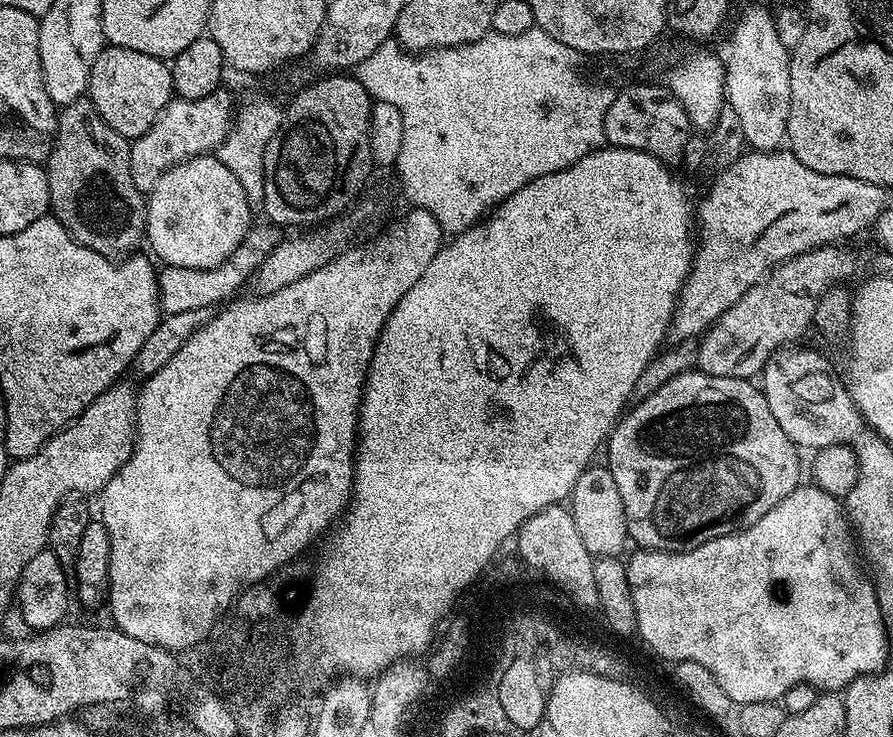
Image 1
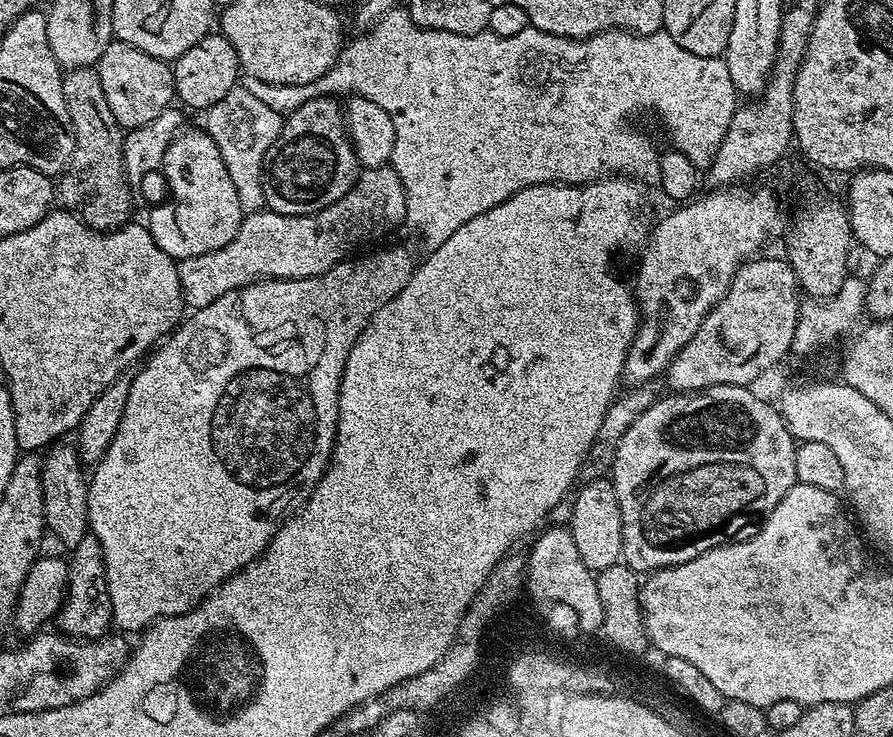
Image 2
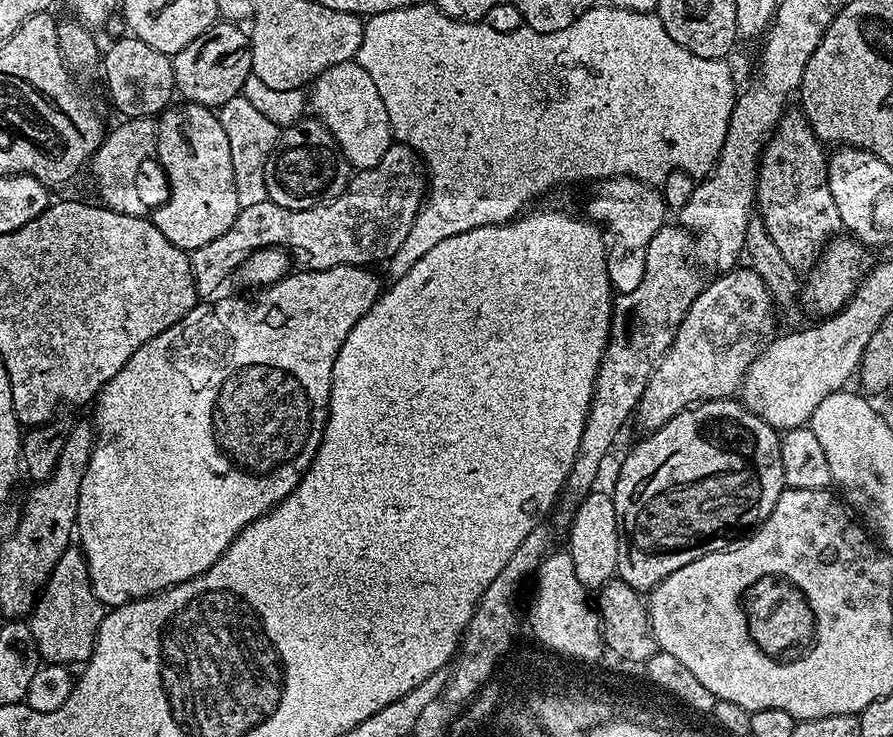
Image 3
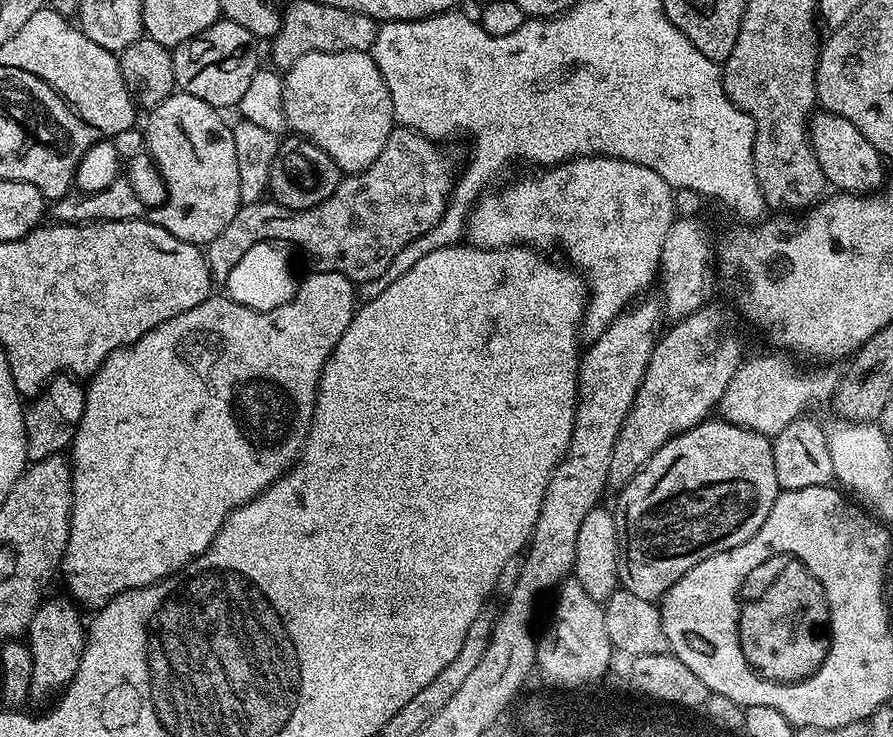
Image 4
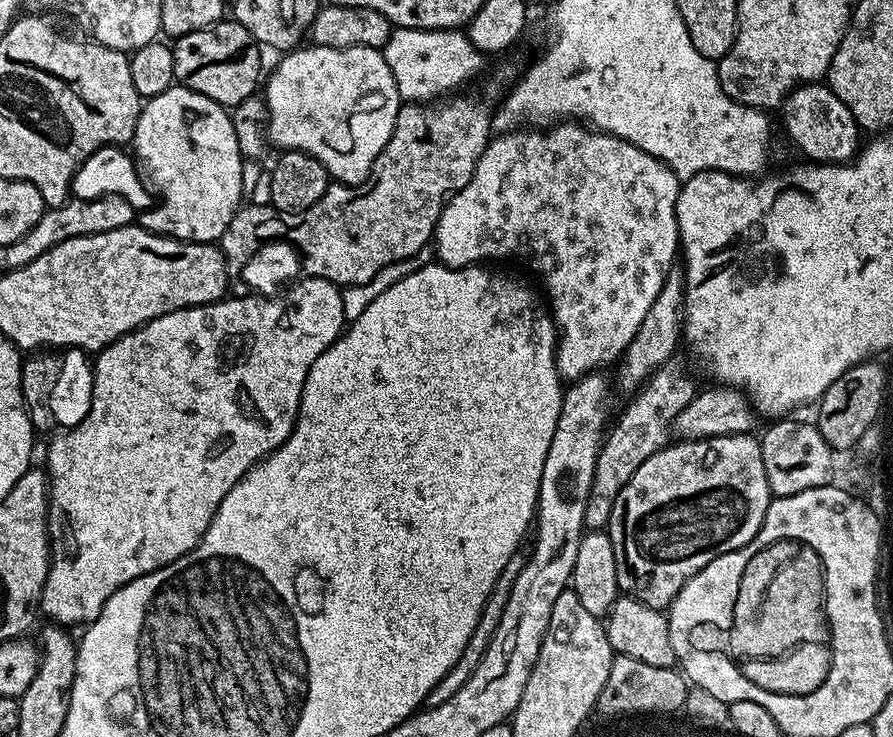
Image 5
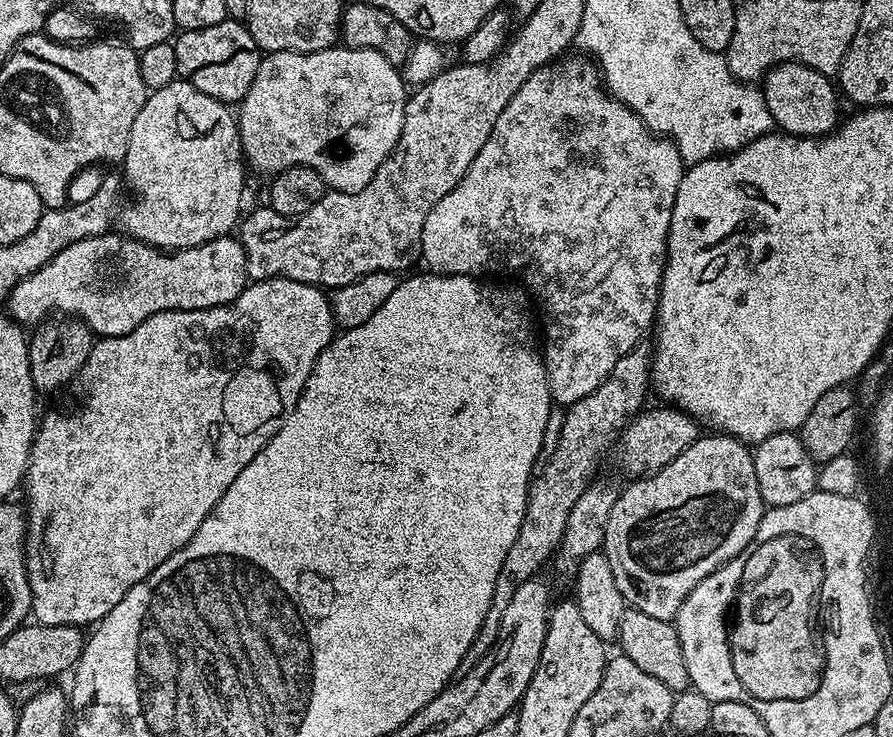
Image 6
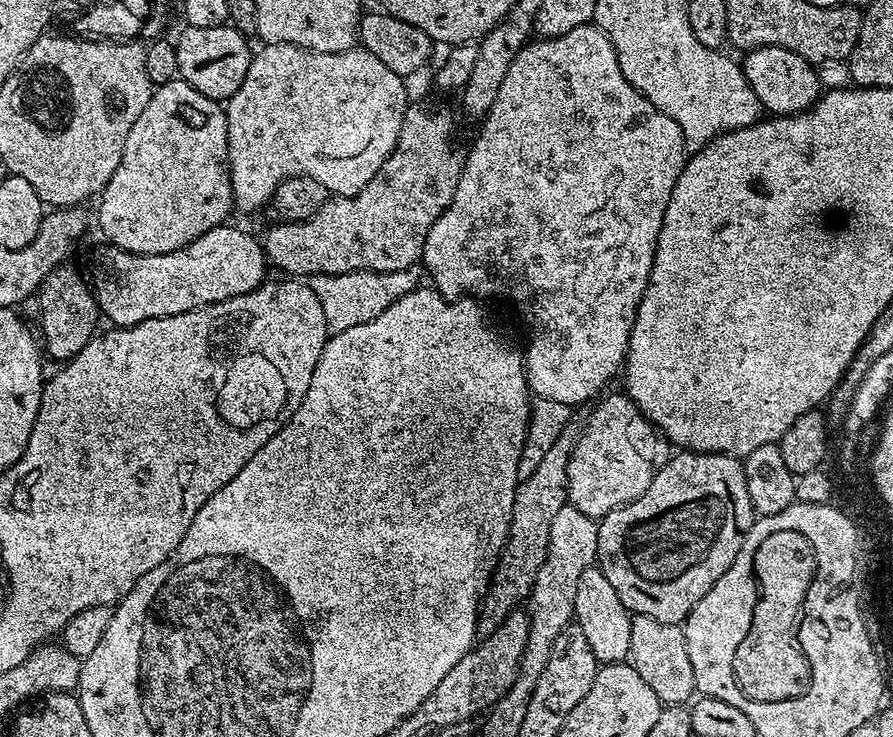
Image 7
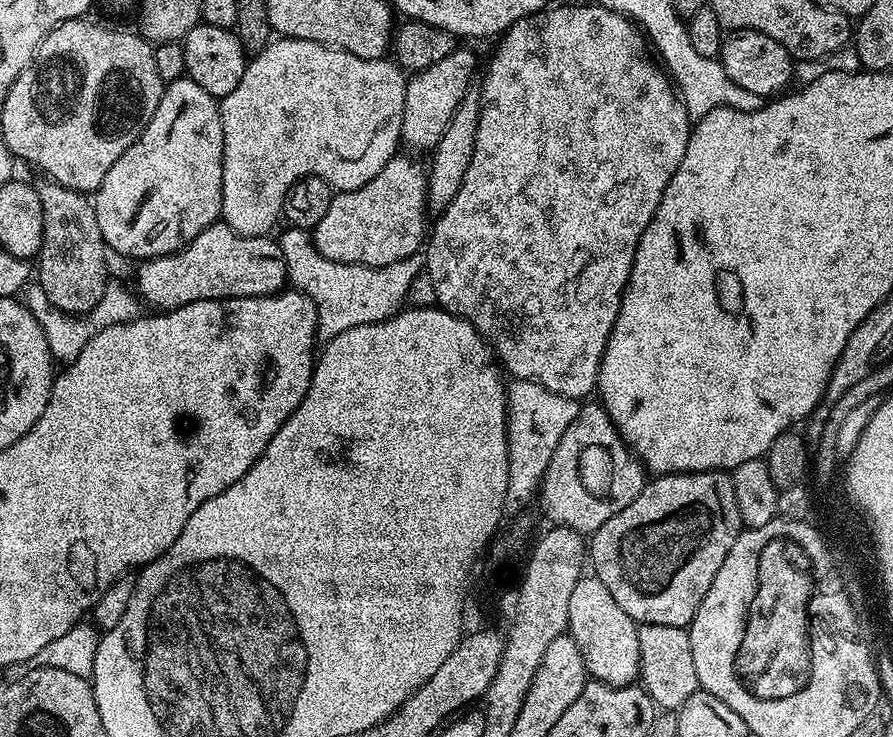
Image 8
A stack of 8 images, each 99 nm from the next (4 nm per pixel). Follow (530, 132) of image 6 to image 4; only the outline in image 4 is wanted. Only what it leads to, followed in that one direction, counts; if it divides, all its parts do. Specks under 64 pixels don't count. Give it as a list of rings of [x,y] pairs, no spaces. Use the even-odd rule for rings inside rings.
[[[581,156],[574,160],[565,160],[563,164],[553,164],[543,170],[536,170],[533,176],[528,176],[525,180],[516,180],[513,184],[508,184],[505,188],[500,188],[497,192],[489,191],[481,195],[476,201],[472,213],[468,215],[466,225],[466,240],[473,248],[509,248],[511,244],[522,244],[531,246],[537,250],[548,250],[544,248],[561,248],[568,255],[567,263],[575,268],[584,278],[584,283],[588,285],[588,298],[584,309],[584,319],[582,321],[582,336],[585,341],[597,340],[600,335],[613,324],[637,298],[643,297],[648,287],[653,287],[660,271],[660,255],[662,254],[662,242],[666,242],[666,234],[670,230],[672,221],[677,219],[678,209],[674,189],[663,180],[654,170],[646,170],[646,166],[638,166],[634,162],[625,160],[613,160],[611,158],[593,158],[591,156]]]

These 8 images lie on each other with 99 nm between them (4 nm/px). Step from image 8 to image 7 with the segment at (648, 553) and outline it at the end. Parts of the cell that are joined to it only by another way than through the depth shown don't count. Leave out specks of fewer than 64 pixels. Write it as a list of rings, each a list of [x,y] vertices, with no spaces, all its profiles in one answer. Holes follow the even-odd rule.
[[[680,450],[673,455],[650,482],[642,498],[634,498],[610,514],[599,517],[598,554],[596,564],[606,574],[614,594],[637,616],[658,618],[658,622],[683,625],[692,607],[730,570],[746,534],[757,519],[750,494],[746,491],[746,474],[737,457],[724,452],[689,452]]]

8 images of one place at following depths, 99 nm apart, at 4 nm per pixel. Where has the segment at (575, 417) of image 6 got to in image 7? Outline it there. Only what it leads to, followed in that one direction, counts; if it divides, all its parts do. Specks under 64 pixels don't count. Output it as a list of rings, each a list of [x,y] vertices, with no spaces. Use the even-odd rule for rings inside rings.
[[[568,423],[558,434],[554,446],[542,458],[534,474],[523,477],[514,494],[514,514],[510,516],[510,530],[504,549],[496,560],[496,569],[488,579],[482,593],[480,611],[476,614],[476,634],[483,638],[502,626],[502,622],[527,601],[534,586],[534,578],[546,562],[546,550],[550,546],[550,525],[558,510],[568,503],[568,463],[581,429],[575,423]]]

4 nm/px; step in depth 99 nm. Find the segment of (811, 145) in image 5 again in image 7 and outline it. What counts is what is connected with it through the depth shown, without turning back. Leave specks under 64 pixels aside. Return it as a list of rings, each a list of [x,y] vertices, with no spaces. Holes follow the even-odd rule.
[[[762,46],[751,49],[742,60],[744,77],[750,82],[750,90],[758,94],[760,107],[765,113],[777,116],[792,116],[795,112],[805,112],[822,95],[820,76],[814,65],[806,58],[778,46]]]

